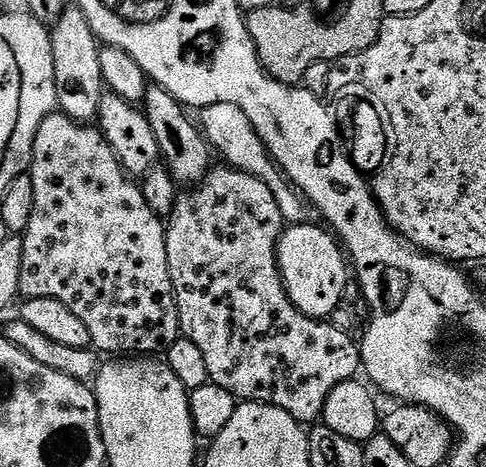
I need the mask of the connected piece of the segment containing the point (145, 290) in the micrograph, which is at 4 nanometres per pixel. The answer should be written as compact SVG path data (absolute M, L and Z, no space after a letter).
M56 110L43 118L35 134L33 161L27 171L31 184L35 186L35 210L31 213L31 226L23 233L23 270L19 274L20 295L34 300L35 298L55 298L55 302L63 302L71 314L76 314L83 326L91 333L91 345L98 353L104 354L161 354L181 336L181 323L177 313L177 303L171 282L171 270L167 266L167 242L165 241L166 225L162 217L156 216L147 206L147 198L143 198L140 187L127 175L121 167L121 159L111 150L105 141L100 127L90 126L80 120L73 120L65 112Z

